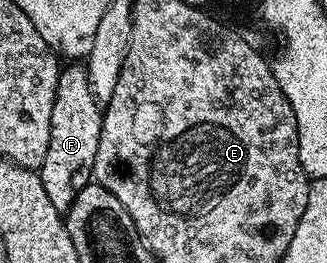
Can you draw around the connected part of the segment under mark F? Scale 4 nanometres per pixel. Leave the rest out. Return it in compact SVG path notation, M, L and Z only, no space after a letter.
M71 62L59 73L57 90L53 98L53 118L51 119L51 129L49 130L49 150L45 150L45 162L38 168L41 178L41 186L45 186L45 194L49 194L49 202L53 202L55 209L60 214L66 214L73 206L73 198L85 186L92 183L95 175L95 159L97 158L97 146L101 138L103 129L103 112L95 95L89 90L89 78L87 69L82 63Z

